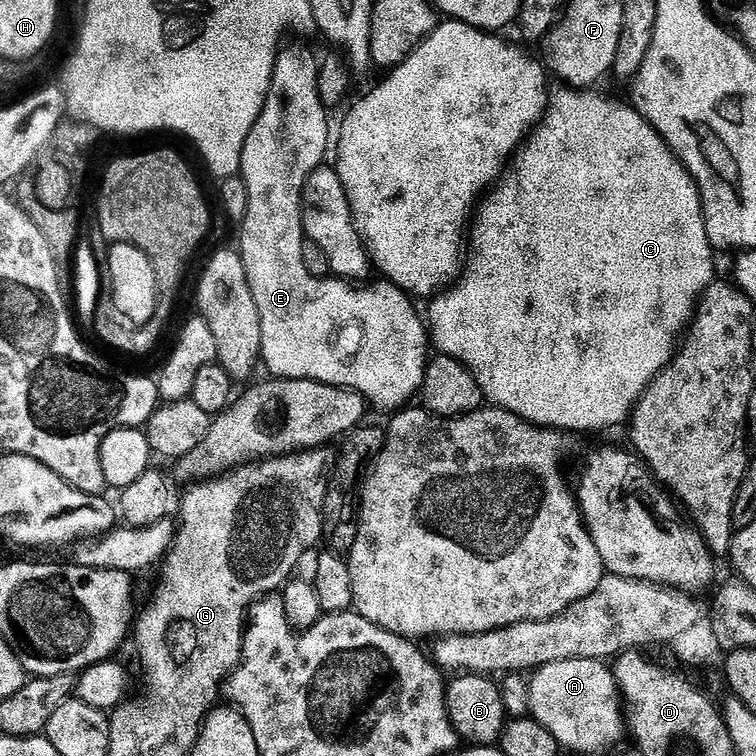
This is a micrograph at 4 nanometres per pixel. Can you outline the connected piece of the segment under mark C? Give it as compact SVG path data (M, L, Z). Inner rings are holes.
M572 86L562 88L557 96L555 93L551 97L543 121L525 139L506 175L479 205L470 232L472 261L469 264L467 261L455 286L431 297L429 304L432 305L428 308L428 316L426 312L426 320L435 351L466 365L489 405L503 408L521 420L549 430L600 432L603 428L618 427L623 420L625 423L643 392L671 362L682 333L693 319L700 297L714 282L715 276L712 275L716 272L716 264L712 261L714 249L704 225L700 189L687 168L678 163L664 139L656 135L652 125L631 103L611 104L596 92L576 92L580 90Z

